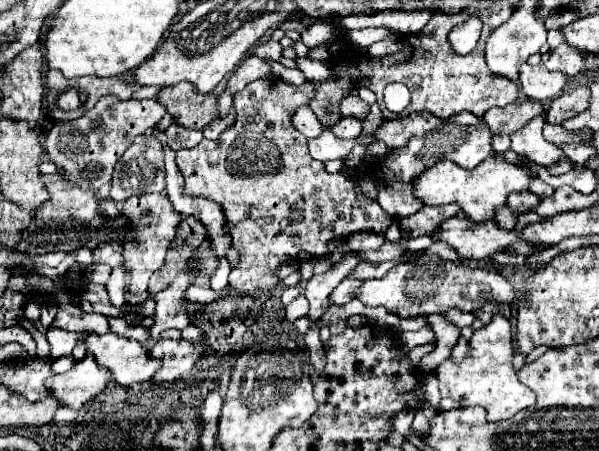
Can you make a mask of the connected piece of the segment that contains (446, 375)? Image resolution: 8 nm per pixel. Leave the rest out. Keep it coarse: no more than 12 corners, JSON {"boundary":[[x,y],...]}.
{"boundary":[[495,315],[459,365],[439,365],[441,395],[489,421],[535,405],[513,369],[511,323]]}

